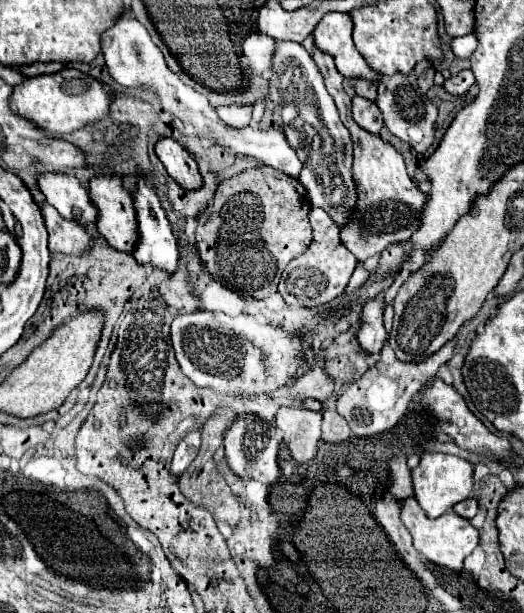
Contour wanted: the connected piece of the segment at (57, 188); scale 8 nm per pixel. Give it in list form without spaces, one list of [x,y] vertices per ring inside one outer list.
[[[46,171],[38,175],[38,189],[44,193],[46,201],[58,209],[58,213],[66,219],[76,219],[80,225],[86,221],[96,221],[98,211],[94,209],[88,191],[80,185],[80,181],[66,173]]]

